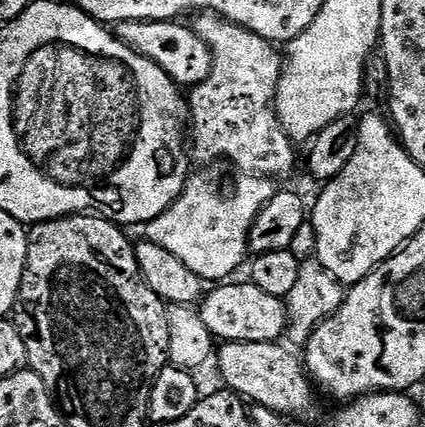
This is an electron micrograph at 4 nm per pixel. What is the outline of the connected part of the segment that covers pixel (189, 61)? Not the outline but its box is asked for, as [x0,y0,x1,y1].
[114,20,214,86]

